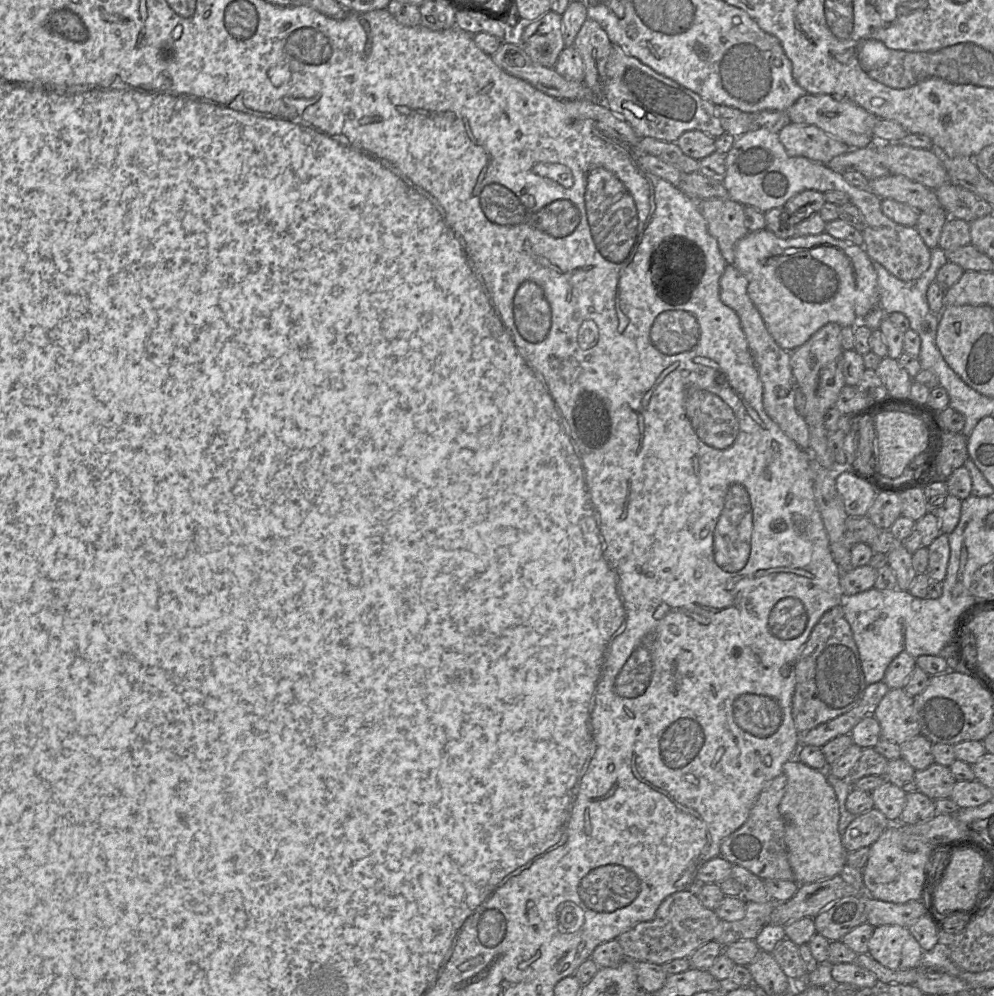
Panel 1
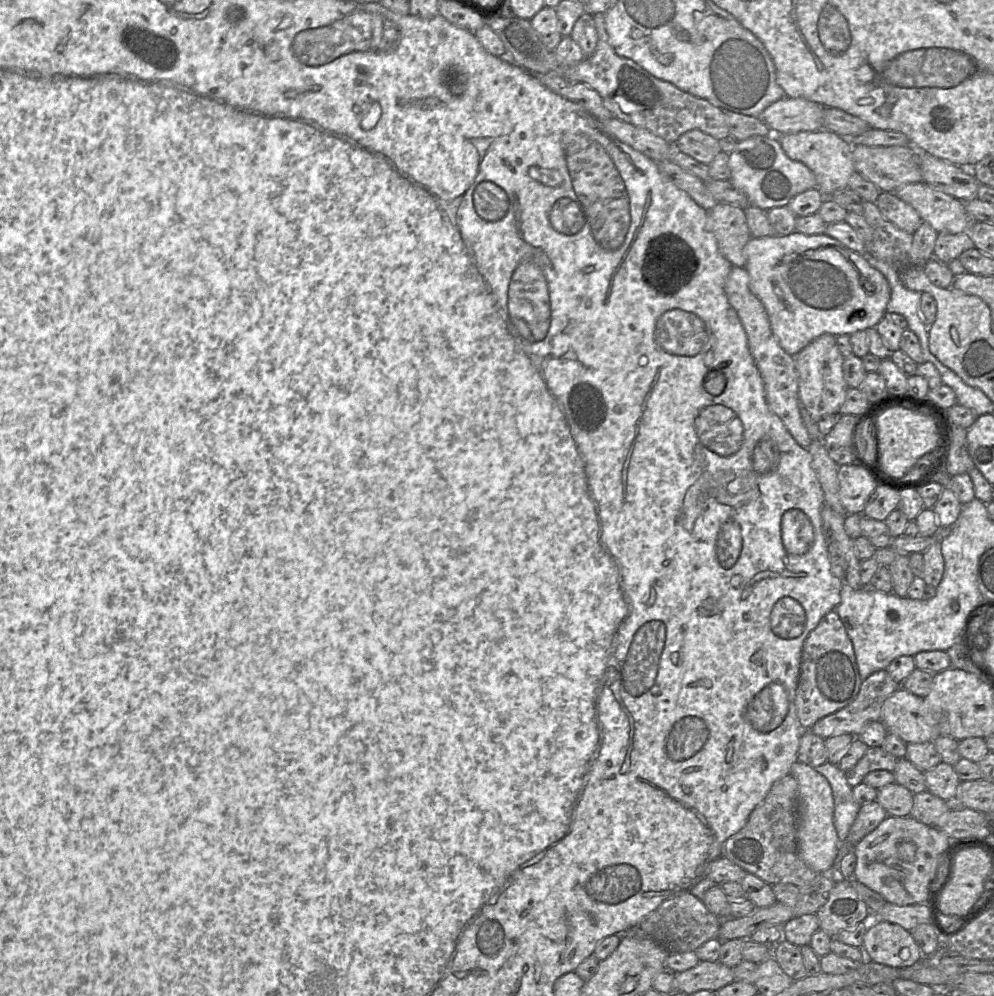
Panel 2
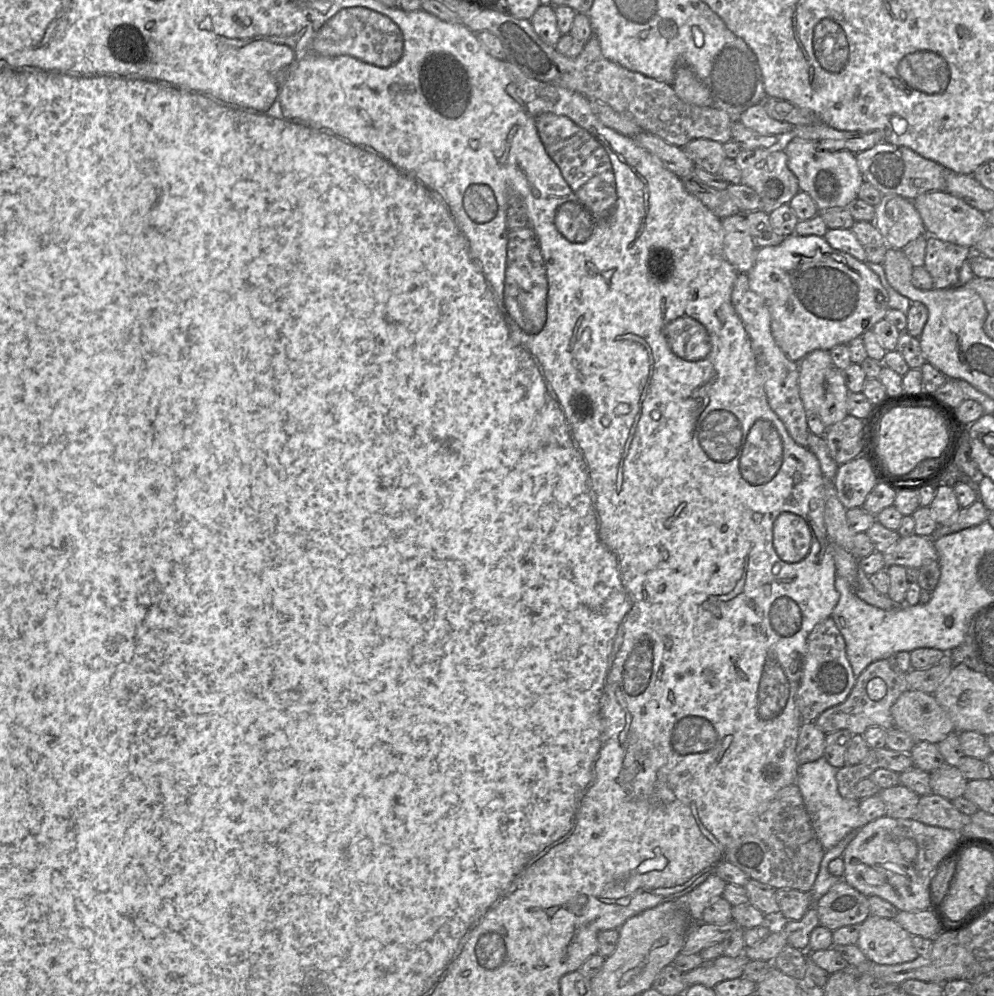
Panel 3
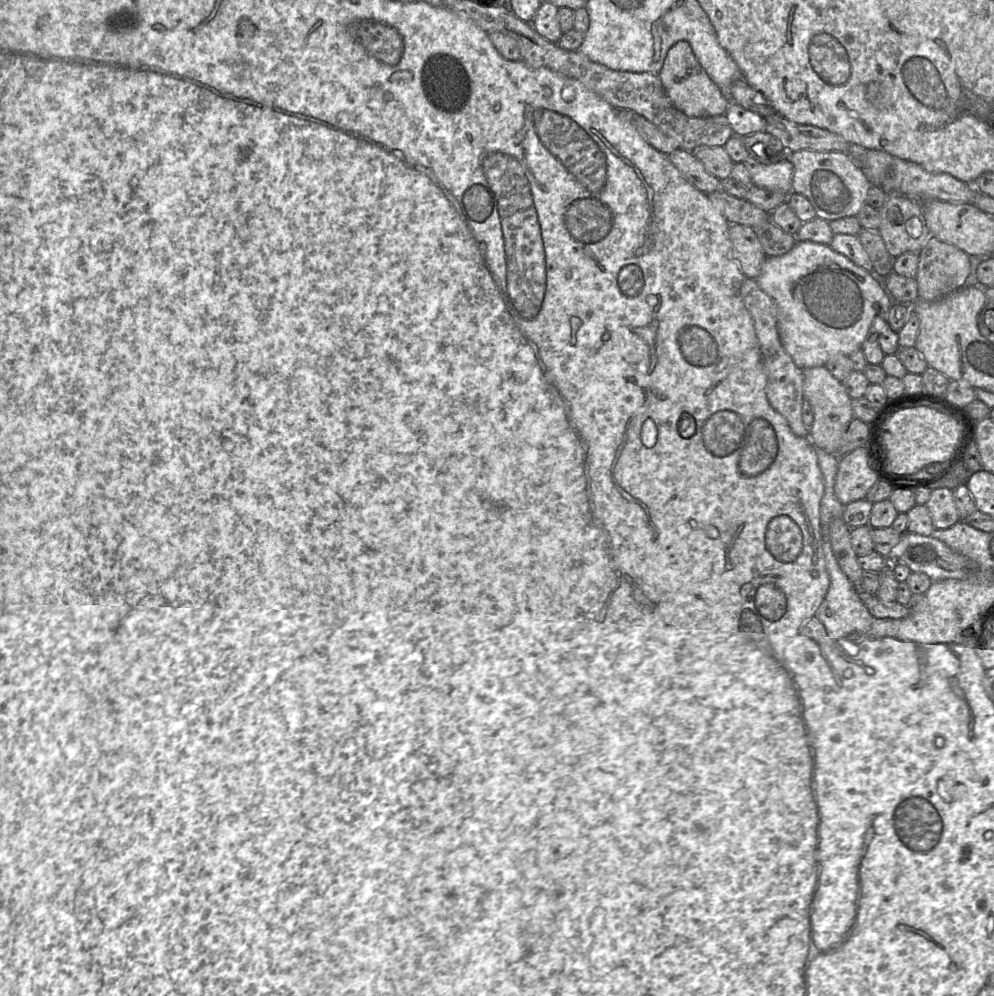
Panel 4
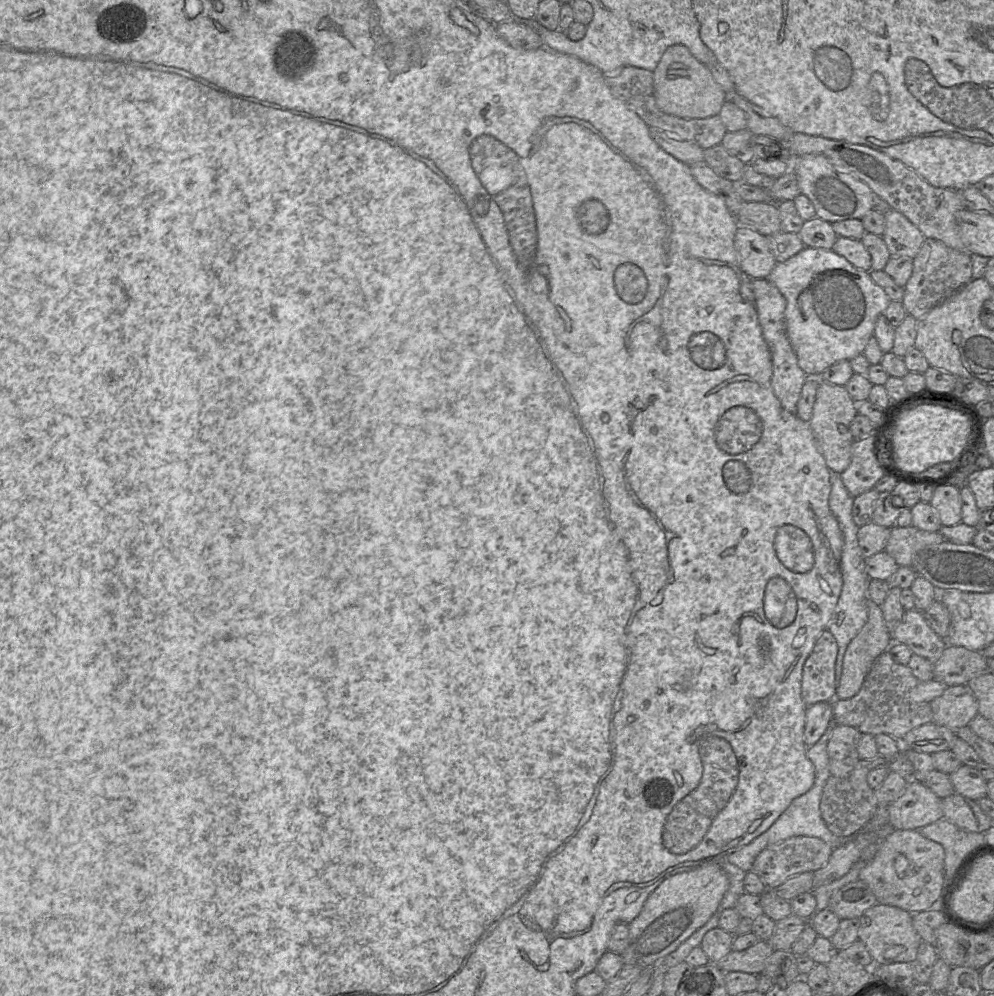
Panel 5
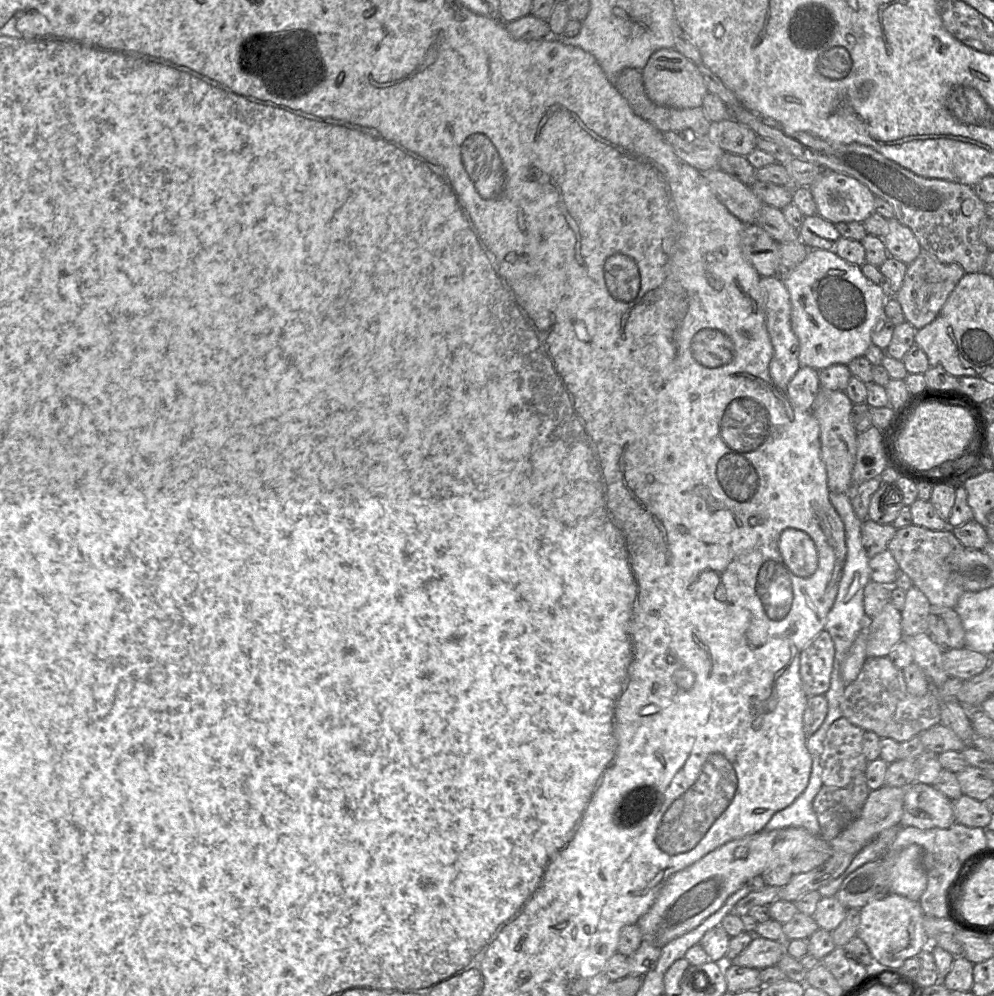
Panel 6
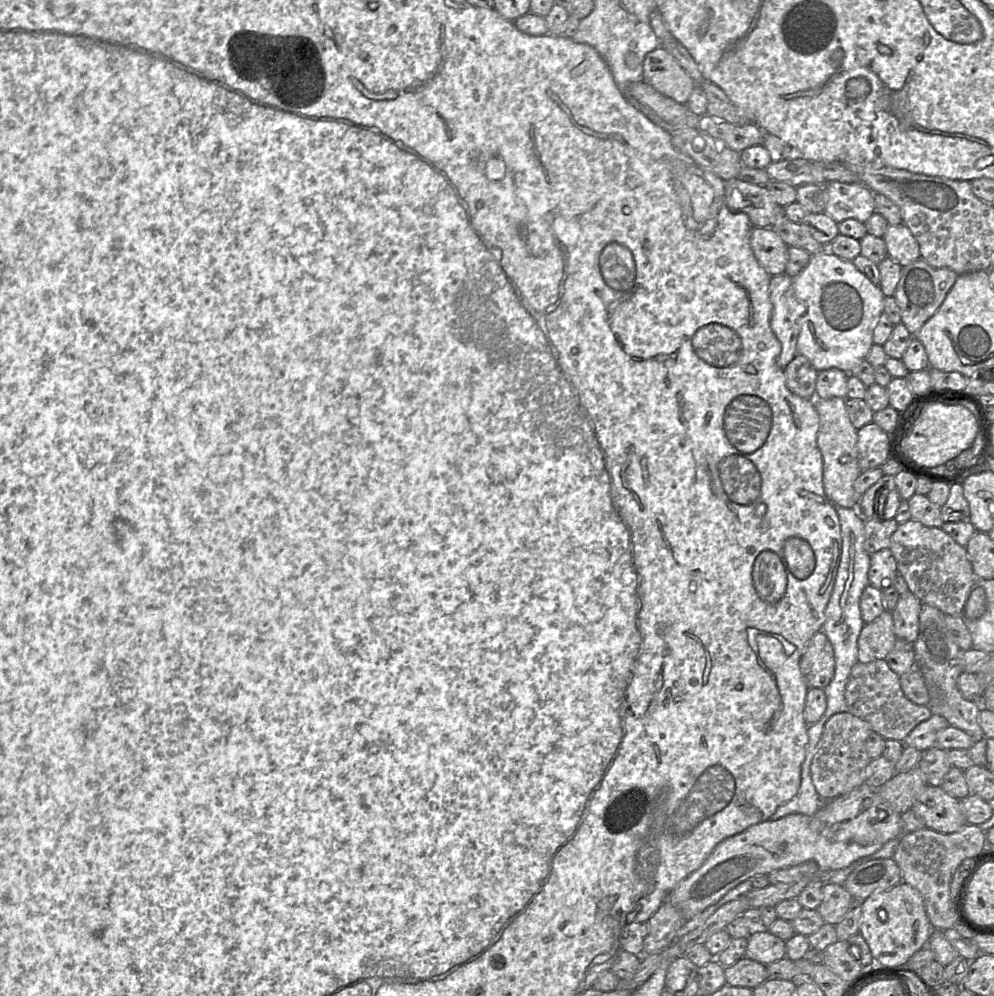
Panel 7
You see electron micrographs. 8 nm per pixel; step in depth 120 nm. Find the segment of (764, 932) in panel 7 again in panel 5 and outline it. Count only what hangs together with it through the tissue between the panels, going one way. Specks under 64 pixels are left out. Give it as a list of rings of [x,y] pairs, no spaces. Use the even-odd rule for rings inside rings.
[[[758,941],[754,946],[742,950],[732,950],[721,962],[717,963],[724,972],[744,972],[761,975],[768,958],[774,949],[768,941]]]

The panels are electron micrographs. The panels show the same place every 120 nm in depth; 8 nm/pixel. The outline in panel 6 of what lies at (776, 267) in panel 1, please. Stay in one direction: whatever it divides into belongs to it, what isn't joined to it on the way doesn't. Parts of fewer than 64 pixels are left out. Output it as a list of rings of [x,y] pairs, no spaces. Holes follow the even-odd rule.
[[[809,249],[805,259],[802,262],[800,262],[797,266],[790,270],[782,270],[781,274],[778,276],[781,276],[783,283],[785,284],[790,295],[791,325],[794,333],[798,338],[798,360],[801,365],[812,367],[818,371],[834,364],[848,365],[854,358],[859,356],[865,356],[867,348],[872,344],[872,330],[884,312],[884,307],[888,296],[885,295],[879,285],[875,284],[862,273],[861,268],[859,266],[846,262],[844,259],[840,258],[834,250]]]

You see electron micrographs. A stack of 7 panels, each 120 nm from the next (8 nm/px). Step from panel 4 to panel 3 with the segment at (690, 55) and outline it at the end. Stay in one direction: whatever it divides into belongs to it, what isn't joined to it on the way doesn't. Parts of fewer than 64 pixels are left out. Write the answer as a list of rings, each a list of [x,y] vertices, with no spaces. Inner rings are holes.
[[[679,65],[676,68],[671,86],[676,95],[687,103],[702,107],[710,107],[713,104],[709,89],[688,66]]]

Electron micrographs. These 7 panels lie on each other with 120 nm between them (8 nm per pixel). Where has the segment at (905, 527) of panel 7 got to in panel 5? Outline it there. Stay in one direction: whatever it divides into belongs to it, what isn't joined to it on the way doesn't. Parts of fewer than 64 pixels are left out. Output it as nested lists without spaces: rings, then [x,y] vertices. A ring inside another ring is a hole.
[[[893,526],[885,551],[895,560],[898,566],[912,568],[913,557],[928,545],[944,542],[944,536],[938,532],[929,532],[909,527]]]

